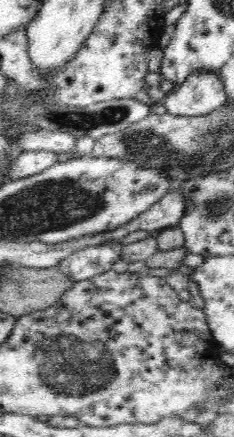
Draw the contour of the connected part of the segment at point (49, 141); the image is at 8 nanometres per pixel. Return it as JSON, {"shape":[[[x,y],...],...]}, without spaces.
{"shape":[[[37,130],[18,136],[16,144],[22,151],[47,151],[57,154],[73,151],[77,137],[65,131]]]}

